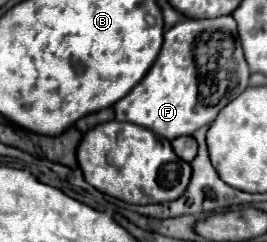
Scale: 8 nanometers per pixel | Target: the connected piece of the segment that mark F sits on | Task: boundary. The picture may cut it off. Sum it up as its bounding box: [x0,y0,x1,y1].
[114,16,250,140]

